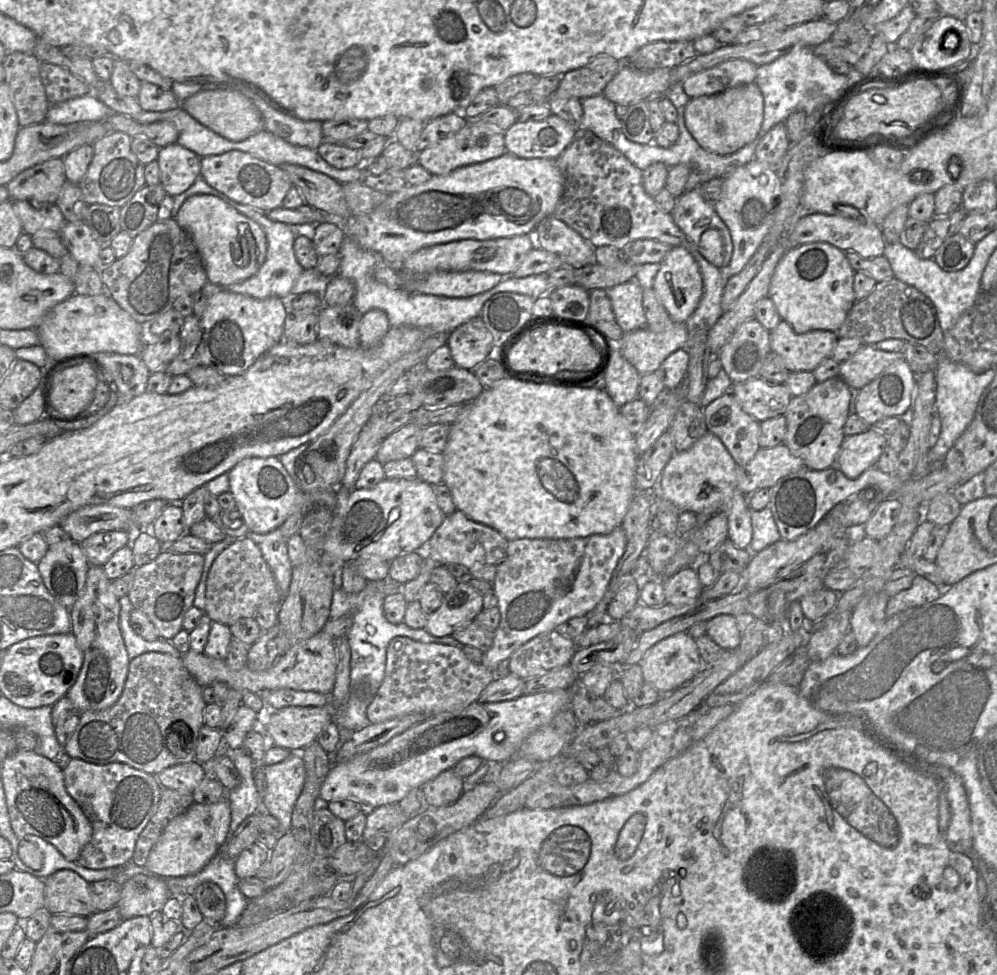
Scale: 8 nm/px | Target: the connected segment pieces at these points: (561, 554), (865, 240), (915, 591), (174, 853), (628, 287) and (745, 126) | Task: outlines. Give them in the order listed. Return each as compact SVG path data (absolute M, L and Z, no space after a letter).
M621 526L605 535L508 541L505 557L496 565L492 583L500 621L481 664L494 671L504 666L512 653L532 638L555 630L570 618L588 615L608 589L627 542Z
M803 212L789 234L789 243L796 247L815 242L829 243L843 252L854 251L863 258L881 256L886 247L880 226L876 224L862 224L840 215Z
M916 575L911 586L888 599L886 616L891 617L913 607L922 606L938 599L947 587L936 586L921 575Z
M226 796L212 804L192 804L164 829L149 854L146 871L164 879L195 875L217 855L228 837L230 823L231 809Z
M635 279L604 290L611 301L616 322L624 334L647 327L642 304L643 288Z
M755 82L711 96L690 99L684 111L685 125L697 143L709 152L732 154L755 140L764 119L764 98Z

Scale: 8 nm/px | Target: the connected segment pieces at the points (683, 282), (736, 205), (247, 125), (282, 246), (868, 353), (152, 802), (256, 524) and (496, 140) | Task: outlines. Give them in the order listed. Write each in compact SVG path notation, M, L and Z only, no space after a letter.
M682 246L672 247L660 263L652 288L672 321L684 324L697 307L703 294L701 272L692 254Z
M755 159L724 178L721 197L714 204L714 209L728 227L733 242L731 261L726 270L722 270L727 276L741 272L758 250L773 225L780 196L781 183L775 168Z
M230 88L202 90L182 101L182 108L193 118L222 137L239 142L264 130L260 112L240 91Z
M198 177L195 182L184 192L177 194L174 196L174 204L173 208L171 210L172 217L176 217L178 210L184 203L184 201L195 194L211 194L214 196L219 197L224 202L230 204L233 206L237 211L245 215L246 217L250 218L251 220L258 223L266 235L266 242L267 242L267 251L266 251L266 257L259 268L259 270L254 274L253 276L247 278L246 280L234 284L229 284L227 286L220 286L216 284L212 284L210 282L207 282L203 287L202 291L206 294L207 298L209 299L214 294L226 290L234 293L240 293L244 294L256 299L266 299L269 297L279 297L282 299L286 299L287 296L290 294L290 291L300 276L300 274L303 271L303 268L298 263L294 249L293 249L293 242L296 238L297 234L299 233L299 230L301 230L298 227L295 227L294 225L273 221L271 220L265 212L262 212L250 205L245 205L238 203L225 194L219 192L218 190L214 189L210 185L207 184L207 182L202 178Z
M864 344L851 358L840 363L839 376L850 388L861 389L900 359L904 359L903 352L887 352L877 349L874 345Z
M71 758L69 764L62 771L67 792L84 811L93 828L92 839L81 851L77 863L91 870L123 868L131 862L136 841L158 806L161 785L156 776L124 763L112 762L105 765L95 765L76 758Z
M250 457L238 462L229 472L229 491L236 502L236 509L244 517L250 532L266 534L279 528L295 511L307 507L335 507L335 490L303 492L296 480L286 471L278 457Z
M468 120L458 132L417 153L417 163L432 175L445 175L454 169L484 162L506 153L504 131L498 126L479 120Z

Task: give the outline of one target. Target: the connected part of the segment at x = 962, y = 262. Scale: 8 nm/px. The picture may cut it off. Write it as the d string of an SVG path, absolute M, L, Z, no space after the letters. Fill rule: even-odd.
M960 233L948 237L936 251L933 259L945 271L965 268L973 257L975 244Z

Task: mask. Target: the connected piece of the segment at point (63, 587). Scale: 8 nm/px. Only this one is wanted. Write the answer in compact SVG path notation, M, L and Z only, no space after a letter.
M69 539L50 545L37 567L50 594L70 609L83 594L90 567L80 544Z

